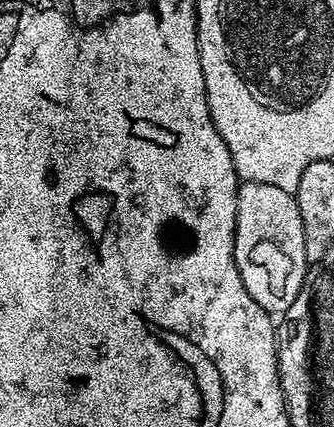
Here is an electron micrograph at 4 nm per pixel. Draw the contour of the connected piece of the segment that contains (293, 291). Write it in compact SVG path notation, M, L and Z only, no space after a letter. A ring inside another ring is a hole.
M241 182L237 187L237 231L233 255L239 274L243 276L243 284L247 292L251 292L251 300L255 300L255 304L271 316L284 315L285 310L295 304L295 296L299 296L307 273L303 252L303 216L299 216L295 195L283 192L283 188L275 188L272 184Z

